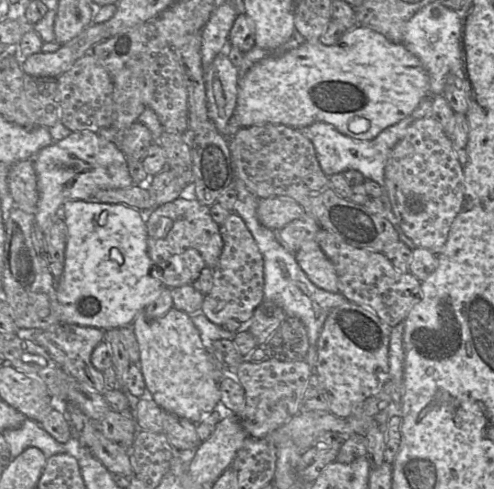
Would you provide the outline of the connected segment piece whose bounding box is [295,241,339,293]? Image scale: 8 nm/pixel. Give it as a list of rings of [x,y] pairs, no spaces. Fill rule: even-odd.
[[[316,241],[305,242],[295,252],[295,258],[313,284],[328,292],[339,292],[335,266]]]

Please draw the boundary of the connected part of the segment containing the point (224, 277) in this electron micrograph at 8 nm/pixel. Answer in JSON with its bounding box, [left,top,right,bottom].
[201,212,264,326]

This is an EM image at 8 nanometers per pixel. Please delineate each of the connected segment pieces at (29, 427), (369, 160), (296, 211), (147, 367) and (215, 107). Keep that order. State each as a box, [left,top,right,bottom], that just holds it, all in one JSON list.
[[2,418,87,459],[297,96,432,189],[256,196,304,232],[132,308,223,424],[204,51,239,130]]

